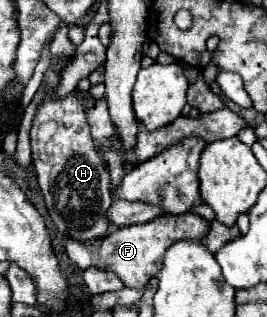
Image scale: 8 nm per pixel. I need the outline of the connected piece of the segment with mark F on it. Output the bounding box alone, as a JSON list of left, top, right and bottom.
[64,212,210,290]

